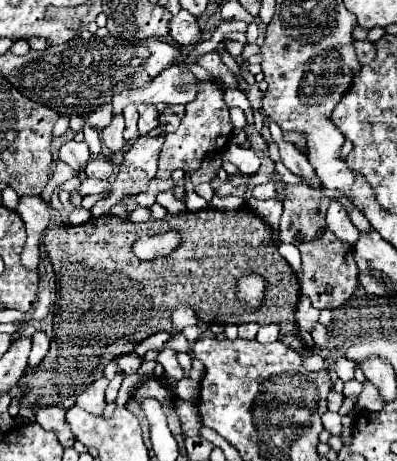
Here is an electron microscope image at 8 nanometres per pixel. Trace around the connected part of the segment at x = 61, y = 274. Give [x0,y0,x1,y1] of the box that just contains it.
[17,206,313,424]

